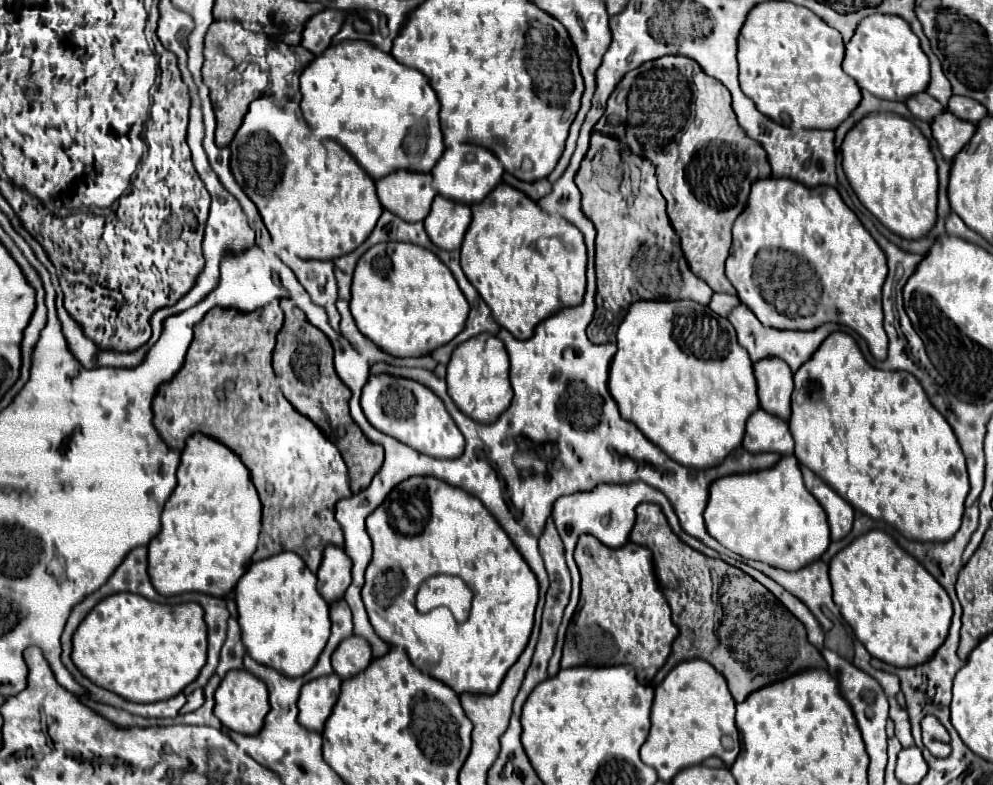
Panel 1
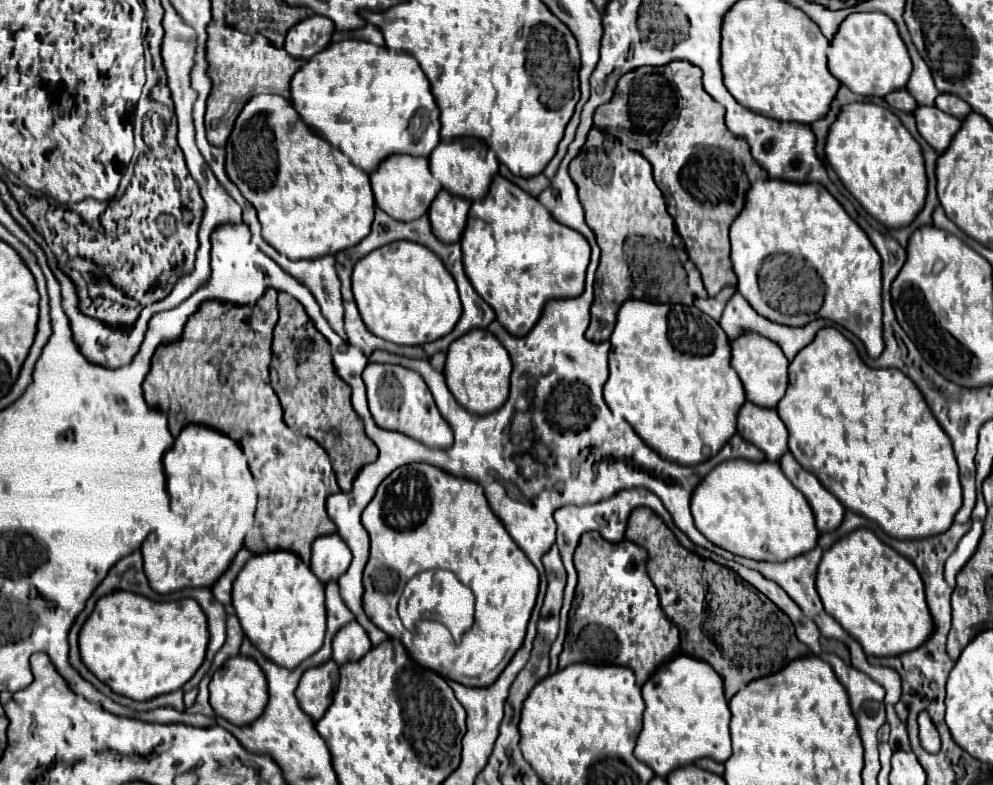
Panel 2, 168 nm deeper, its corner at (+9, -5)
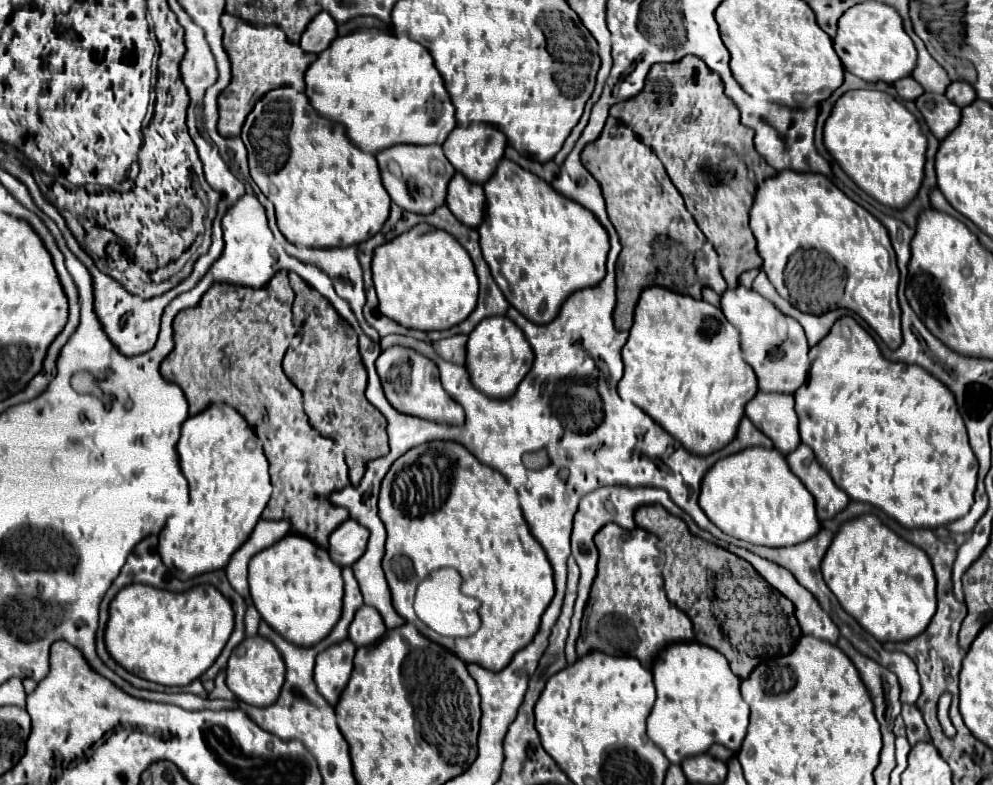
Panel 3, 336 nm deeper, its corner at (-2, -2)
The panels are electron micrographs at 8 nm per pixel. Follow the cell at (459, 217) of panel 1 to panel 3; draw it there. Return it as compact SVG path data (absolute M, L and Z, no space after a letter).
M455 173L447 189L447 207L463 225L473 229L479 227L485 213L483 187L469 183L461 173Z

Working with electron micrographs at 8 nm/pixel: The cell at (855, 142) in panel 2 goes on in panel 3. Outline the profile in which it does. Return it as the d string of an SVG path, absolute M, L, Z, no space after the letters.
M861 89L839 97L825 123L825 147L855 185L891 209L905 209L925 179L927 139L917 119L881 91Z

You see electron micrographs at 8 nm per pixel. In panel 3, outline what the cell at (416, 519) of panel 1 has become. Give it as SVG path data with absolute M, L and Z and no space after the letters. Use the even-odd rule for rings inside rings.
M433 441L421 447L409 449L401 455L381 483L379 495L379 517L387 529L387 545L383 557L383 571L387 585L391 589L391 599L395 611L411 625L419 629L421 635L433 643L445 647L465 663L477 663L489 671L501 671L507 667L517 651L521 651L537 633L543 611L553 599L553 569L547 561L543 547L529 533L523 519L515 489L505 481L505 477L481 465L463 445L453 441ZM443 469L449 471L447 481L443 479ZM451 477L451 481L449 481ZM441 567L453 567L463 577L461 591L469 597L479 599L481 605L481 629L467 639L445 639L435 631L429 631L413 611L413 595L421 579L431 571Z

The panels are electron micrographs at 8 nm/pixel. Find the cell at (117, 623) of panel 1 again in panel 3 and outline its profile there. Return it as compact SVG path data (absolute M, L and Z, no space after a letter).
M127 585L109 603L105 647L129 673L159 685L185 687L215 663L231 631L233 611L213 585L199 585L185 593Z

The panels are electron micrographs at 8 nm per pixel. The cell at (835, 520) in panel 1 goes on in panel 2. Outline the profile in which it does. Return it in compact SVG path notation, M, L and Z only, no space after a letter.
M786 452L780 458L780 468L786 474L786 478L806 496L814 518L816 518L816 528L818 532L832 532L840 526L842 518L844 518L844 506L838 502L838 498L834 498L820 482L814 474L810 474L808 470L804 470L790 452Z

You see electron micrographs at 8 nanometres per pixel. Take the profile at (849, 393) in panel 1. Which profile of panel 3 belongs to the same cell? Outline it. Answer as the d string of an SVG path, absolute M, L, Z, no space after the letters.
M841 317L833 323L829 335L825 339L821 339L821 343L817 343L817 347L809 349L809 359L811 359L811 367L809 367L809 377L805 381L803 391L795 391L795 411L799 415L799 433L801 433L801 443L805 443L807 447L813 449L817 461L829 471L829 475L833 477L833 481L837 483L837 487L841 487L853 501L863 501L863 503L871 503L879 509L883 509L889 517L893 517L897 523L901 523L907 529L917 529L917 527L925 527L925 529L935 529L935 527L943 527L949 525L953 521L957 521L959 517L963 517L971 505L973 505L973 493L975 493L975 483L977 483L977 459L969 447L967 441L967 431L963 425L963 419L957 411L955 399L951 395L951 391L937 383L937 379L933 379L933 375L929 375L927 371L923 371L917 365L907 365L907 363L893 363L883 359L883 355L879 353L877 343L873 341L873 337L861 327L857 325L851 317Z

